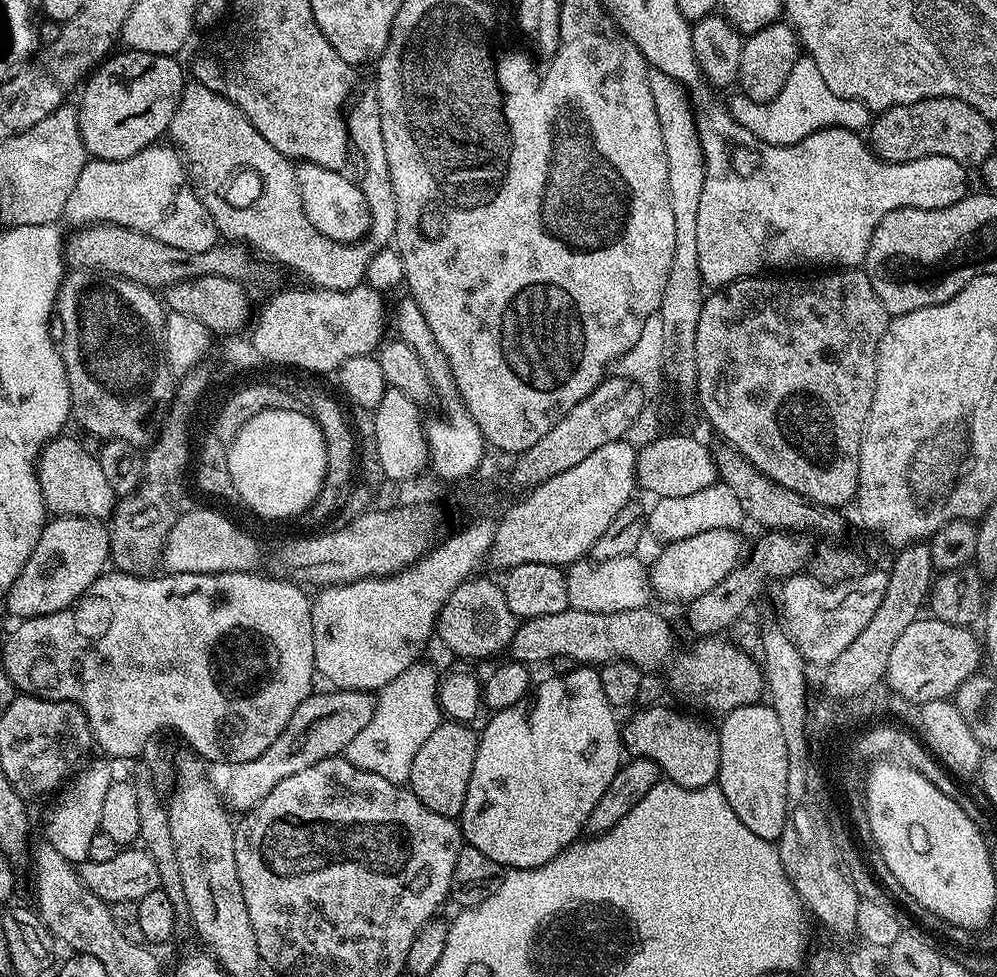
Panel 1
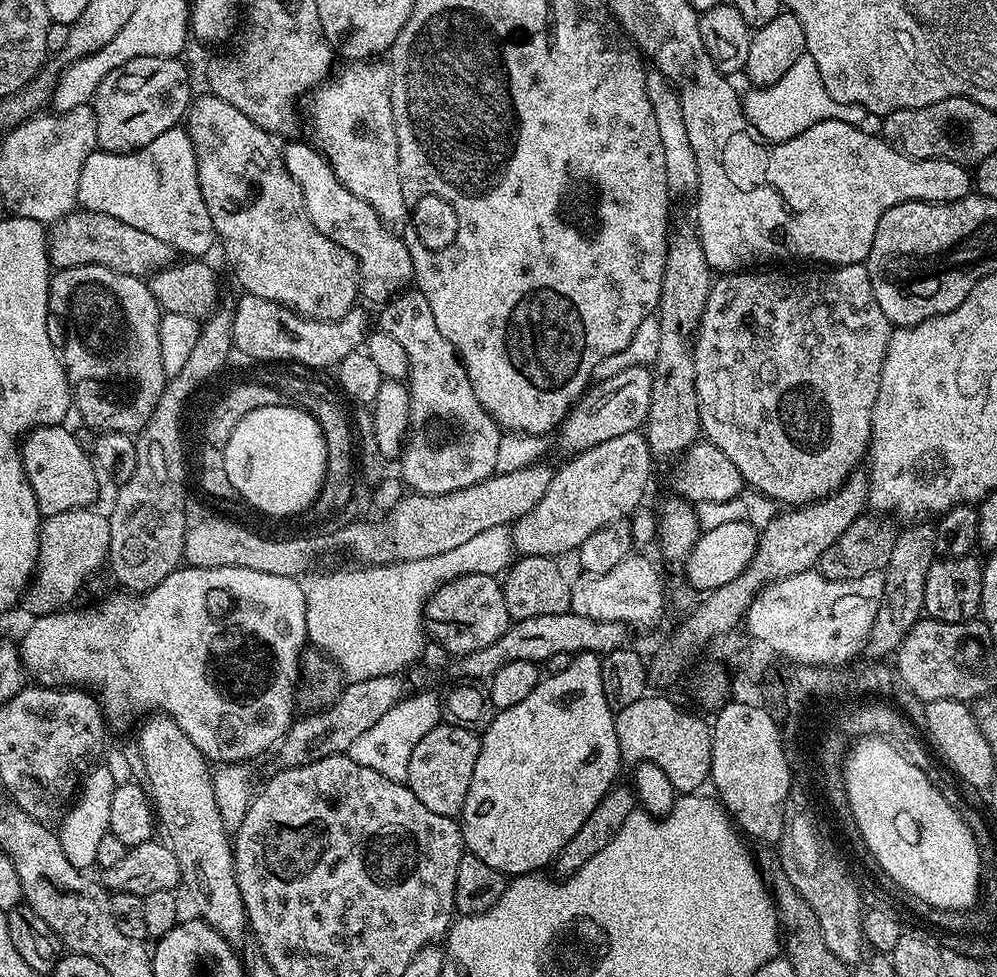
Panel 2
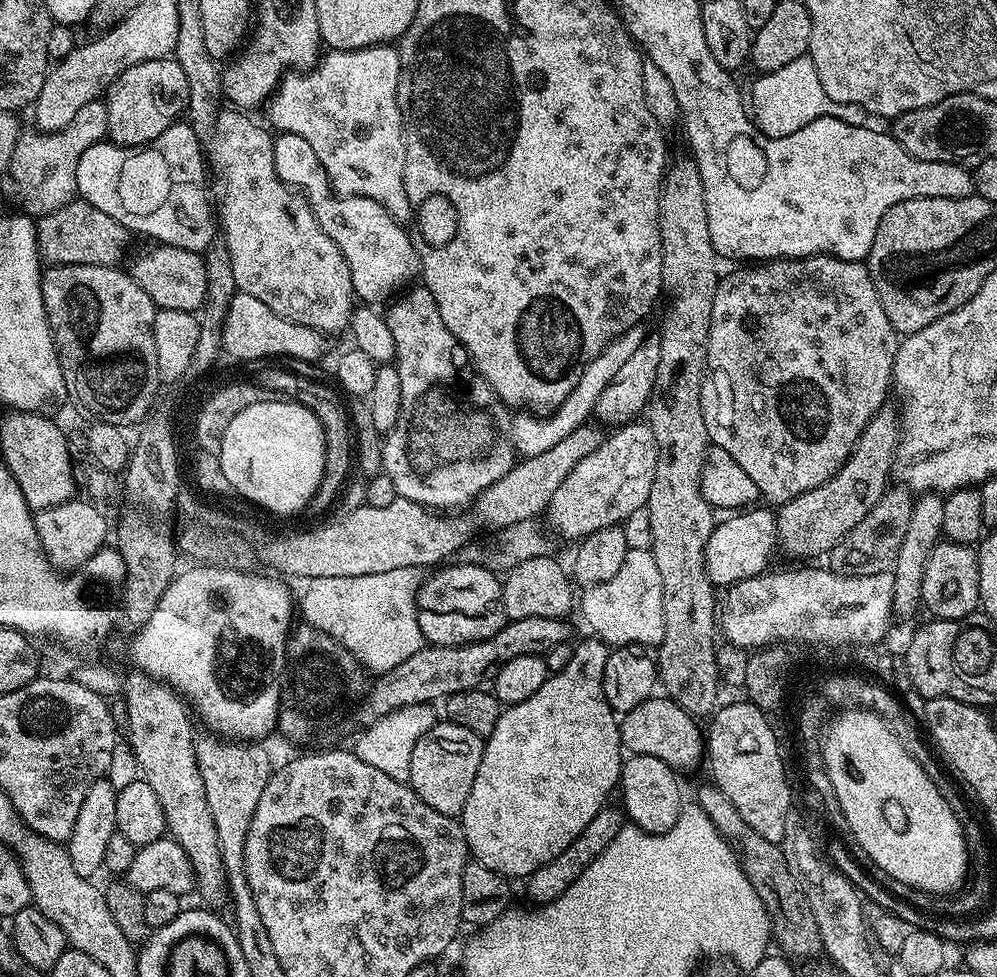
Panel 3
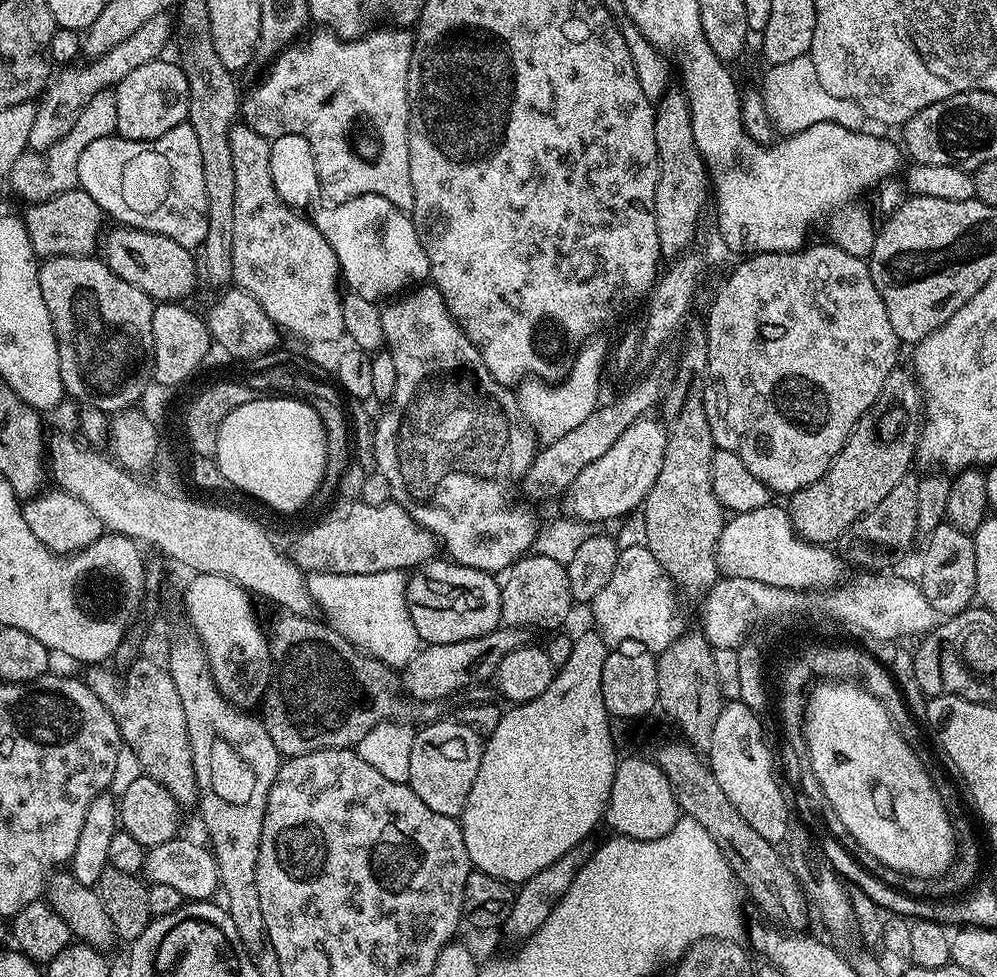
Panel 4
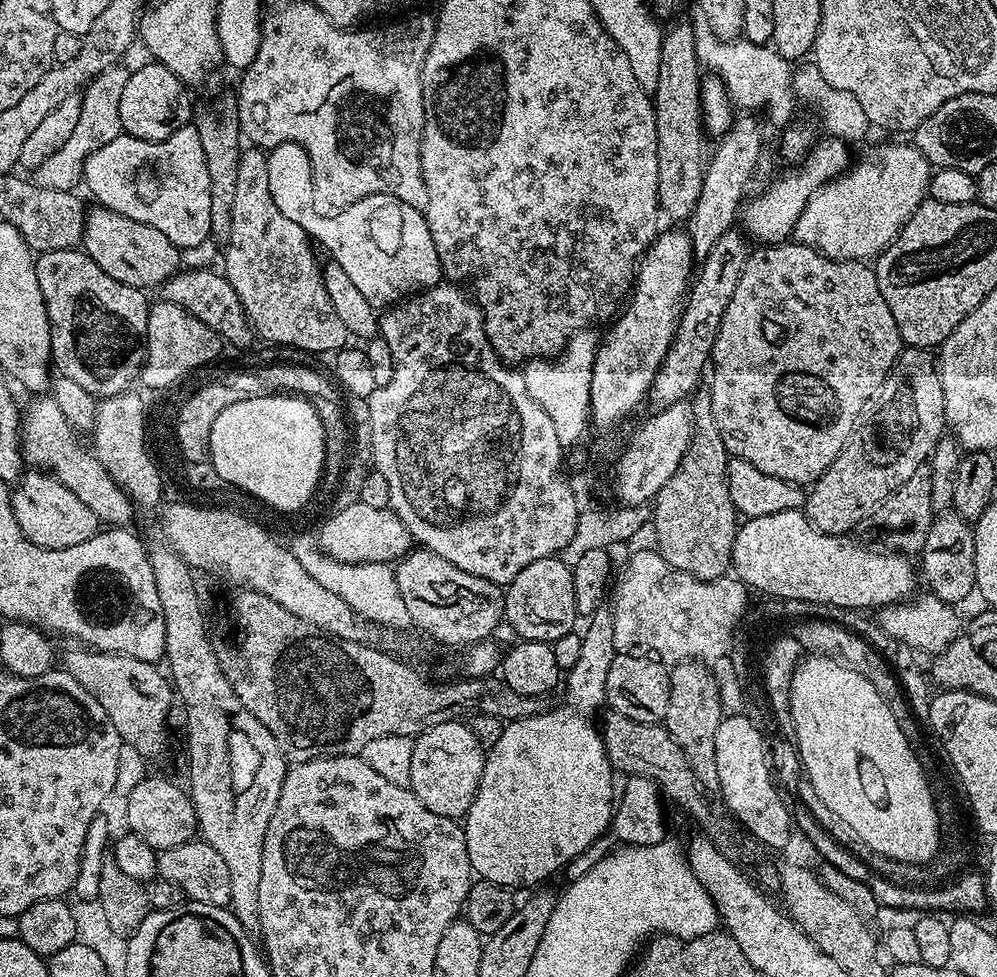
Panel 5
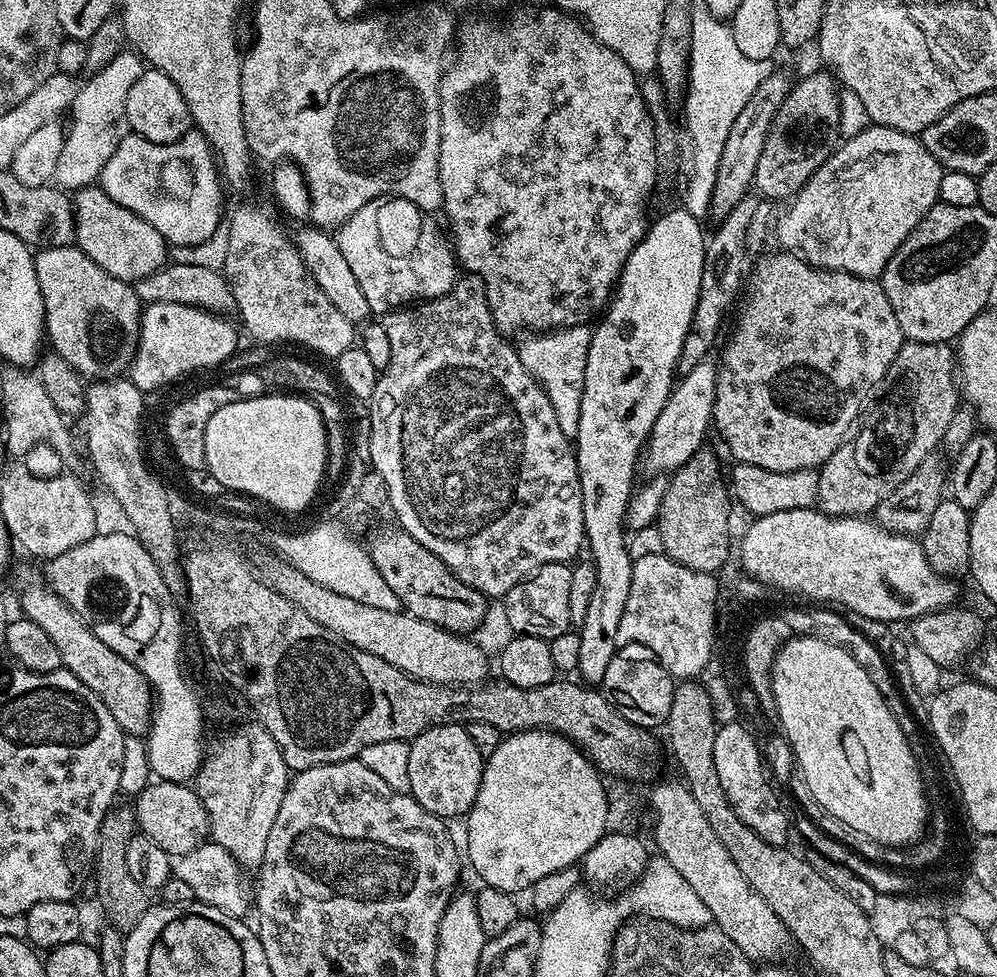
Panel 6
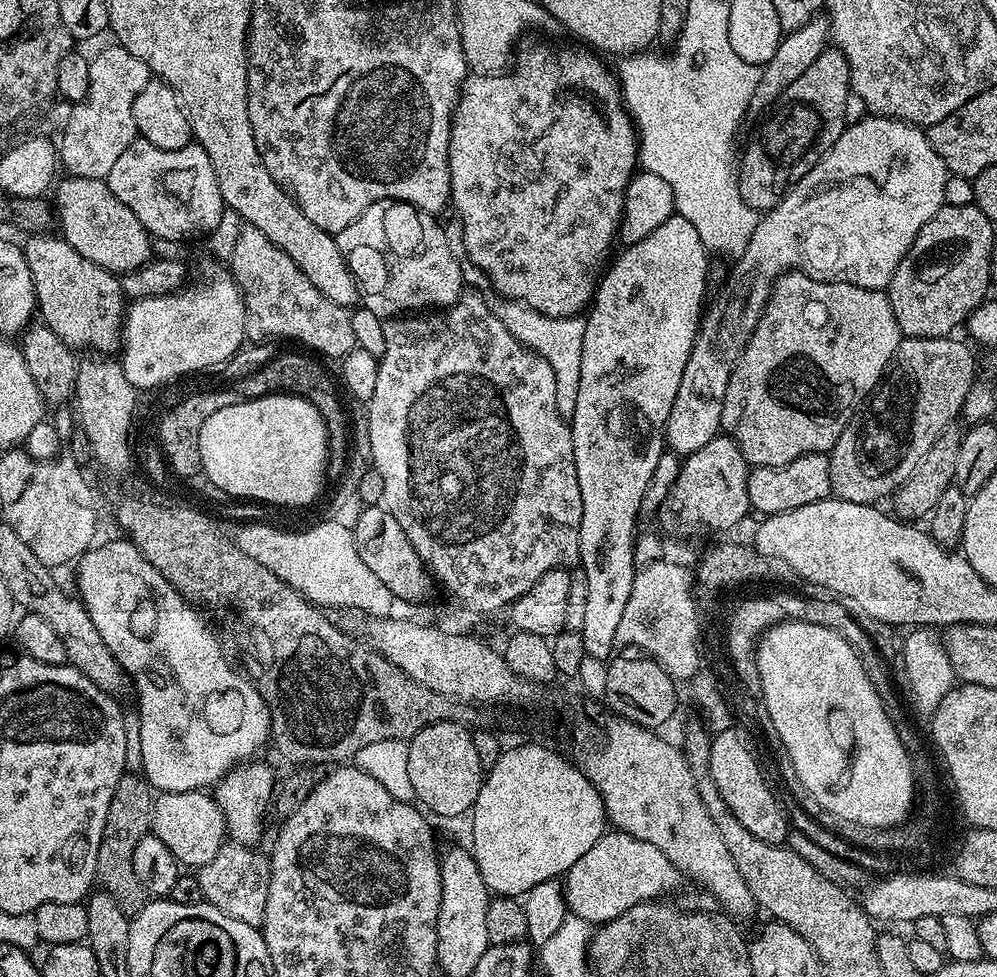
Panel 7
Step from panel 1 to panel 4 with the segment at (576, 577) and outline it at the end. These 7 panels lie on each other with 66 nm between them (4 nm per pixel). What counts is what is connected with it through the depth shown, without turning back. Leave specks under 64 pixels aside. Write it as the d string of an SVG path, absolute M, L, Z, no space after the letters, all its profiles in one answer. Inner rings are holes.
M643 543L620 548L614 574L591 602L590 611L596 619L595 631L609 646L624 646L627 640L653 654L664 652L678 638L680 616L676 613L678 589L662 570L658 558Z

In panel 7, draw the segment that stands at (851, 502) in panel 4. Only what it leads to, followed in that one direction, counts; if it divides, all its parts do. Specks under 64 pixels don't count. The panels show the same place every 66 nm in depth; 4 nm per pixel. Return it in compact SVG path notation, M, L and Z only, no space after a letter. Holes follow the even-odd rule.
M939 336L938 338L918 338L918 337L903 337L900 341L899 350L895 354L895 358L889 365L885 377L880 384L867 399L865 406L859 409L851 422L848 424L846 430L839 436L838 442L829 453L829 460L831 462L831 482L833 493L842 500L850 502L858 502L859 504L875 505L879 503L878 500L890 495L893 495L897 488L904 484L906 478L910 476L917 469L918 462L926 456L927 451L931 449L938 438L944 433L945 429L949 427L961 415L962 402L965 401L966 394L969 393L970 386L973 385L977 377L976 362L971 350L957 337Z

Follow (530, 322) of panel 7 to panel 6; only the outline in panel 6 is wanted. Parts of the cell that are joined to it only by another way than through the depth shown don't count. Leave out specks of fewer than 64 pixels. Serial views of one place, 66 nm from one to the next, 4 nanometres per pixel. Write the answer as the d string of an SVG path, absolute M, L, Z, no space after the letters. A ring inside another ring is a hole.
M579 324L569 328L558 328L543 334L528 334L518 344L520 361L526 366L529 374L536 379L548 395L550 406L554 406L554 415L558 426L570 438L578 430L578 414L582 406L582 386L586 374L586 354L590 350L592 328L588 324Z

